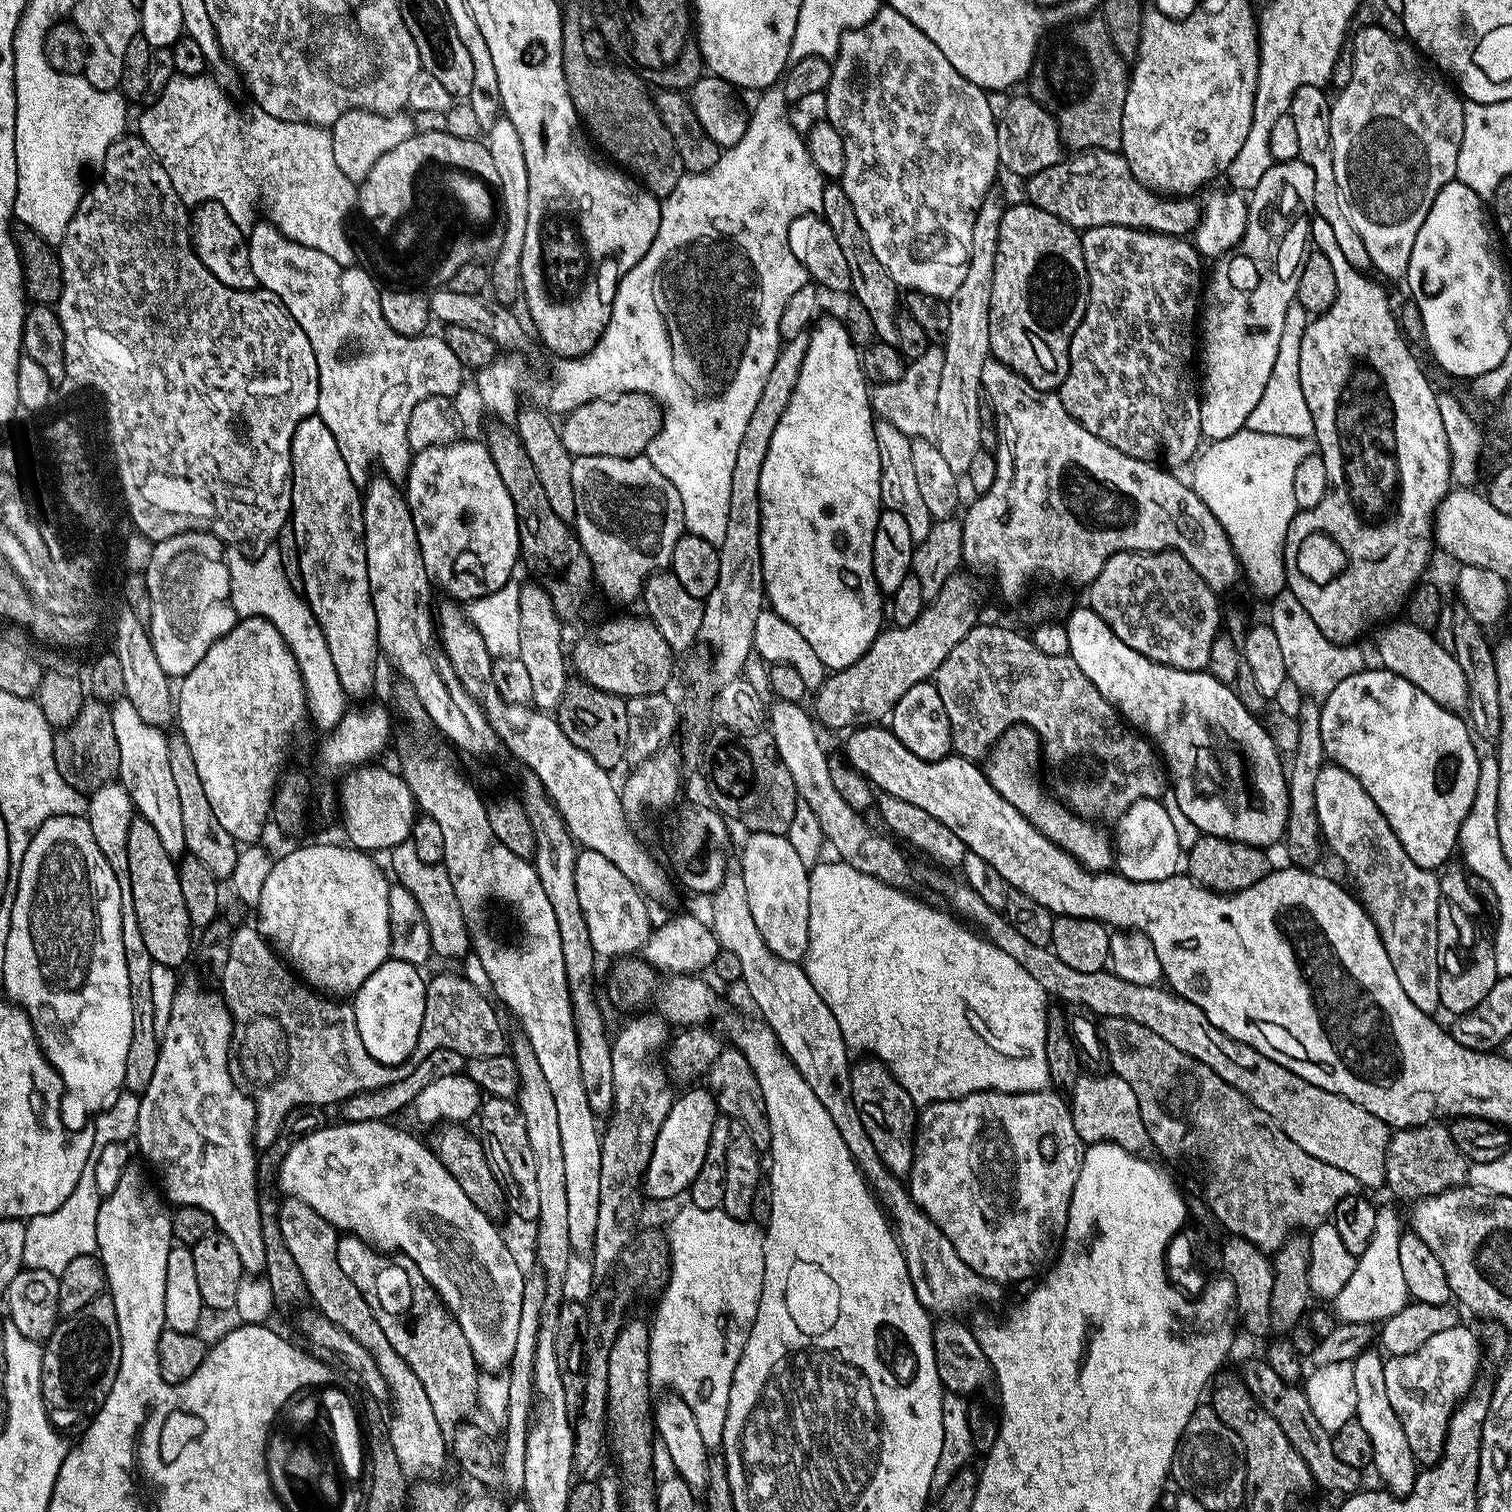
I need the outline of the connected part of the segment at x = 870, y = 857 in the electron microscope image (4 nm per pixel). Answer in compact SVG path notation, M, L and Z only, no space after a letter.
M777 699L775 703L776 705L773 708L771 705L770 708L770 731L776 749L782 762L786 762L786 770L790 770L790 778L794 778L797 797L810 805L810 810L813 811L814 817L818 818L818 823L824 831L825 841L830 846L832 843L833 850L837 852L833 853L843 863L854 866L854 870L862 870L862 874L878 878L878 882L907 889L912 880L912 868L908 865L903 850L899 848L901 845L879 827L871 828L864 821L865 817L851 809L842 795L838 794L837 787L833 785L828 773L830 760L824 757L824 748L816 737L817 725L809 709L807 712L803 703L795 704L781 699Z

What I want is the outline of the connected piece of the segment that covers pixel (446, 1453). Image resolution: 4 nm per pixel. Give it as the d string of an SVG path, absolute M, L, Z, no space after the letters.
M285 1197L281 1201L279 1222L284 1242L300 1268L307 1295L311 1301L314 1300L315 1309L371 1353L394 1401L397 1399L392 1406L395 1416L389 1417L388 1426L390 1441L394 1444L394 1451L398 1454L398 1462L404 1475L409 1478L417 1476L415 1479L420 1482L433 1481L439 1477L436 1475L443 1470L448 1458L450 1459L450 1444L446 1436L444 1440L444 1432L441 1429L444 1428L443 1423L434 1414L434 1408L426 1395L425 1387L418 1379L418 1374L410 1369L402 1356L394 1350L394 1346L387 1341L386 1334L378 1325L378 1320L374 1318L373 1311L362 1297L362 1292L339 1265L337 1242L340 1236L337 1229L333 1228L330 1222L326 1222L322 1214L318 1214L296 1197Z

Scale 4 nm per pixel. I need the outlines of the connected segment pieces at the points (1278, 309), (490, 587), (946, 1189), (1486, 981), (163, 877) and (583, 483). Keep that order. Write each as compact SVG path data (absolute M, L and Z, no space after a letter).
M1299 158L1295 160L1282 160L1274 162L1266 174L1262 174L1262 182L1253 188L1248 200L1248 225L1244 231L1240 243L1231 252L1224 253L1215 261L1216 269L1212 272L1212 281L1207 281L1206 291L1202 296L1202 328L1204 324L1204 340L1202 336L1202 352L1204 348L1204 384L1202 380L1202 391L1199 393L1200 414L1198 417L1198 431L1201 437L1209 441L1230 438L1230 434L1238 434L1245 431L1250 413L1258 401L1262 399L1262 390L1266 390L1266 382L1270 379L1270 370L1274 370L1274 358L1278 358L1278 342L1282 342L1282 326L1286 322L1286 310L1296 298L1298 290L1298 278L1300 277L1300 265L1306 255L1306 249L1310 244L1310 221L1314 216L1312 203L1314 202L1314 170L1306 166L1306 162Z
M461 438L454 444L439 444L415 453L406 477L406 499L414 518L422 562L429 577L445 588L447 595L457 602L471 602L498 590L513 579L516 560L521 559L518 522L514 502L506 494L506 485L498 475L498 466L490 458L487 443Z
M1055 1090L975 1092L957 1100L943 1100L937 1104L927 1105L919 1113L916 1130L916 1153L906 1183L912 1197L916 1199L916 1204L940 1227L942 1234L946 1234L946 1238L950 1238L954 1250L958 1250L958 1258L962 1258L962 1262L966 1262L966 1266L970 1266L970 1270L974 1270L985 1280L995 1282L997 1285L999 1285L998 1283L1012 1284L1015 1280L1024 1280L1027 1276L1034 1275L1036 1271L1039 1273L1041 1269L1055 1261L1058 1249L1064 1239L1064 1231L1068 1225L1070 1198L1074 1194L1074 1182L1078 1182L1078 1174L1084 1161L1085 1147L1084 1140L1078 1138L1078 1130L1074 1130L1074 1118L1069 1101L1060 1092Z
M1449 867L1440 876L1440 905L1438 906L1438 958L1440 959L1440 1006L1446 1013L1459 1014L1474 1010L1498 979L1496 950L1491 939L1480 933L1476 911L1481 901L1468 888L1468 876L1459 867Z
M133 818L130 822L128 857L130 891L134 893L134 910L138 913L138 930L142 930L142 942L146 942L146 950L150 950L153 964L179 970L192 952L194 929L190 914L186 914L182 885L178 883L177 861L166 854L154 826L143 818Z
M647 455L630 458L609 456L577 456L572 462L574 482L574 535L592 570L595 583L612 600L632 600L644 591L644 584L653 572L669 567L675 543L686 532L682 498L670 482L655 468Z

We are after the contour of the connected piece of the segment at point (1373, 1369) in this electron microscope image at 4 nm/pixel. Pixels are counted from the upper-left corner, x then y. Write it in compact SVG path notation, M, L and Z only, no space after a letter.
M1375 1350L1363 1352L1352 1361L1354 1390L1356 1391L1354 1418L1362 1422L1366 1434L1370 1437L1370 1444L1374 1449L1371 1465L1382 1480L1381 1485L1393 1496L1408 1496L1412 1492L1418 1475L1418 1461L1410 1450L1410 1442L1406 1442L1406 1430L1402 1430L1402 1422L1394 1406L1390 1406L1390 1398L1386 1394L1385 1357L1379 1351L1376 1352Z

